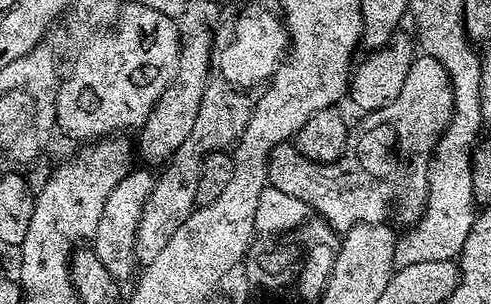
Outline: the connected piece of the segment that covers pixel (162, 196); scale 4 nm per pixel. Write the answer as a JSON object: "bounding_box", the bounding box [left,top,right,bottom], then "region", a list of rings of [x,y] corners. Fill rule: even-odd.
{"bounding_box":[133,91,239,266],"region":[[[207,91],[201,100],[199,111],[195,115],[191,135],[183,141],[178,151],[175,151],[164,164],[161,175],[156,176],[151,195],[144,204],[140,215],[139,227],[136,229],[136,239],[133,244],[134,260],[140,266],[149,265],[167,247],[167,242],[175,235],[175,231],[189,218],[196,208],[195,191],[198,190],[198,179],[201,177],[201,167],[204,159],[212,153],[222,152],[230,148],[237,140],[239,133],[232,129],[225,120],[229,113],[225,110],[225,101],[221,97],[213,97]]]}

